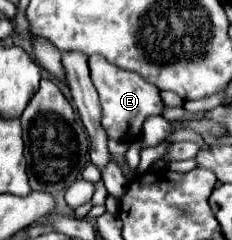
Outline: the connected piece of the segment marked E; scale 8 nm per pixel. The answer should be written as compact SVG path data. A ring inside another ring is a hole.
M93 54L89 56L89 70L93 86L97 88L99 102L101 102L101 126L107 132L107 138L115 138L119 142L133 142L143 128L143 122L149 116L161 116L165 104L161 100L159 88L153 88L147 80L141 80L135 72L121 70L109 64L103 56Z

